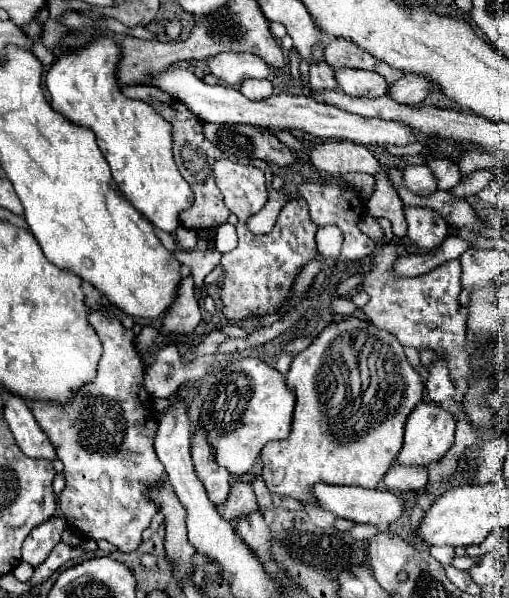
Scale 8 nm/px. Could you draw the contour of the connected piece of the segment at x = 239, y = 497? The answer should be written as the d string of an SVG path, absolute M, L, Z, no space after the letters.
M236 481L230 489L230 495L228 495L228 501L224 505L224 511L222 511L222 517L226 521L236 521L238 517L244 517L246 513L252 513L256 509L256 497L254 497L254 491L248 483L240 483Z

